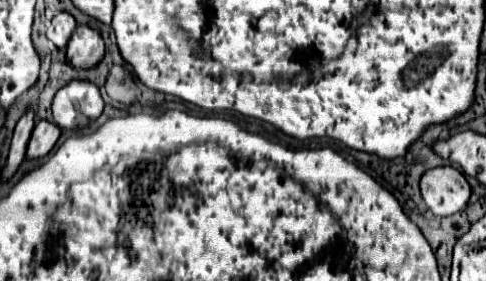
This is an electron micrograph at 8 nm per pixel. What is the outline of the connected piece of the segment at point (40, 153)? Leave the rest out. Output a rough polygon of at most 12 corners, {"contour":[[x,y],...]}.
{"contour":[[39,121],[27,145],[27,159],[45,157],[61,129]]}

